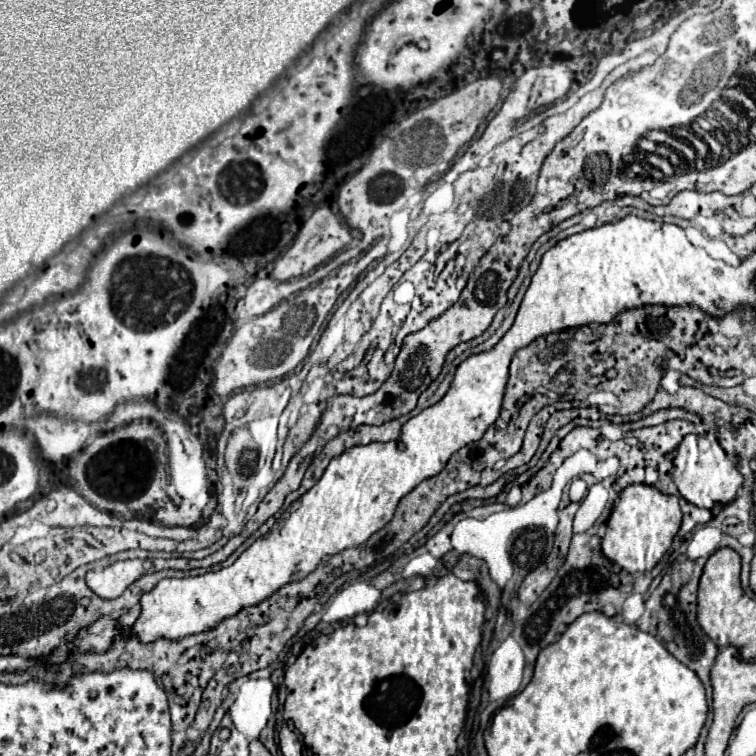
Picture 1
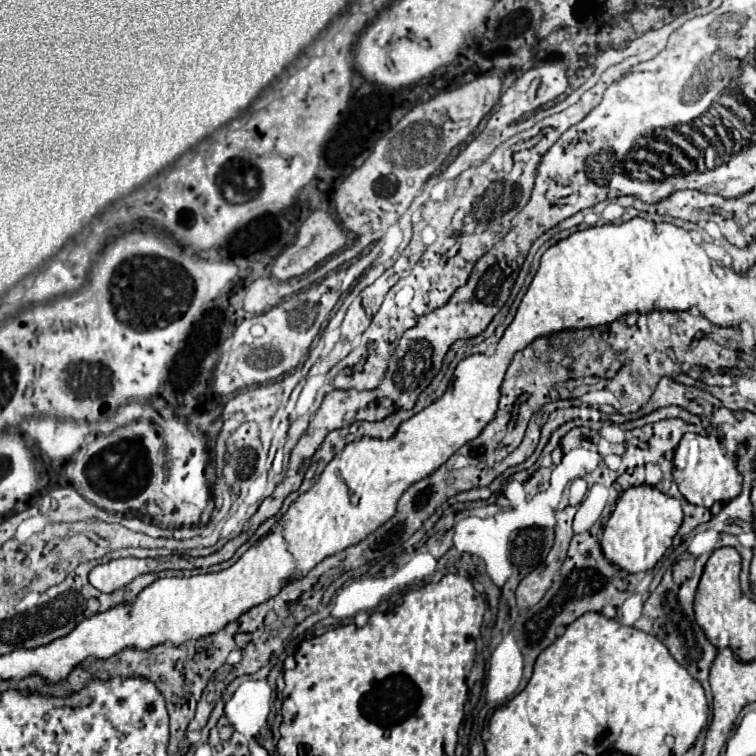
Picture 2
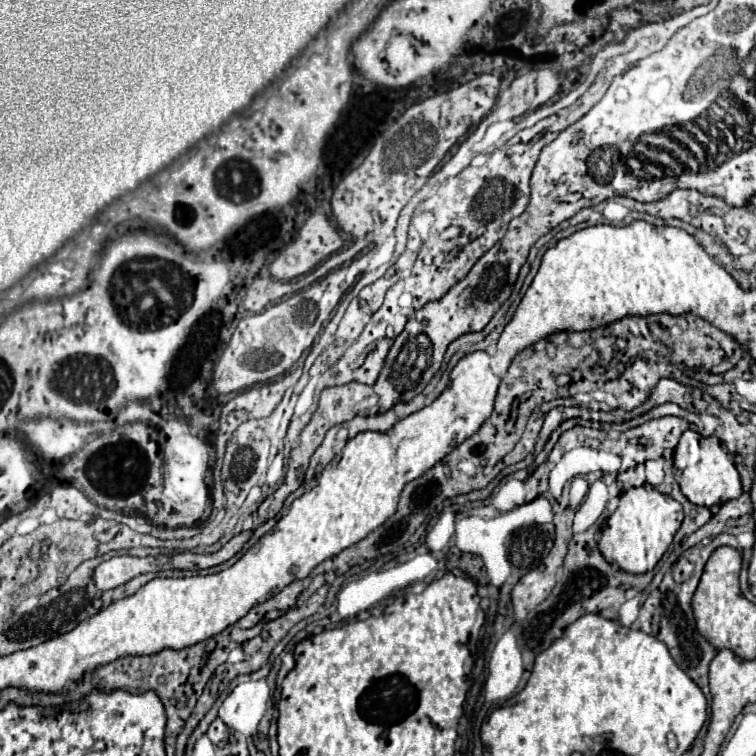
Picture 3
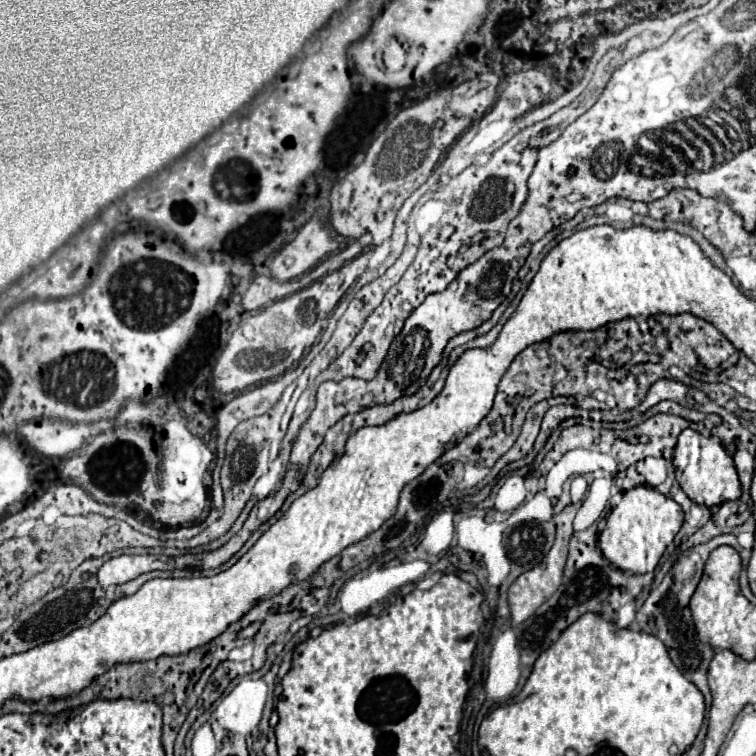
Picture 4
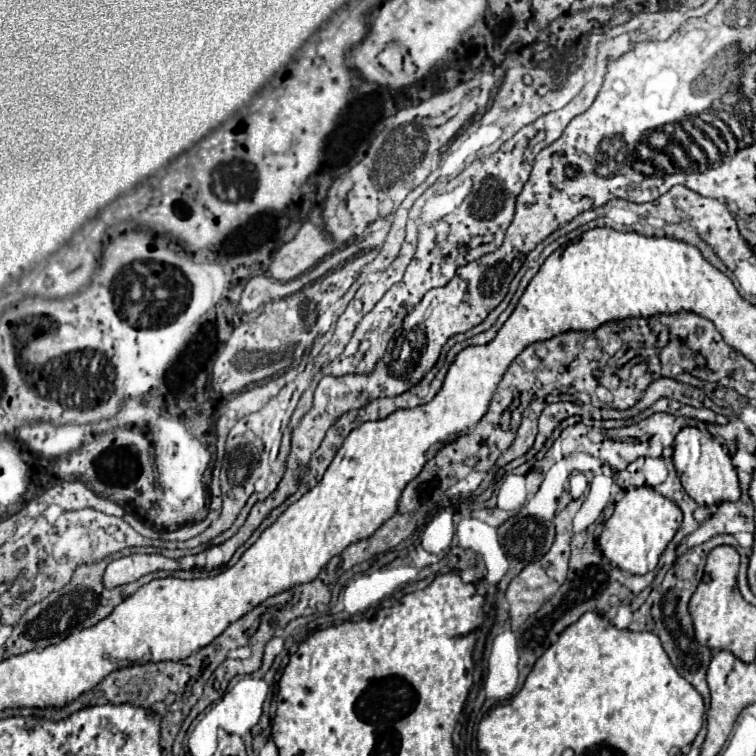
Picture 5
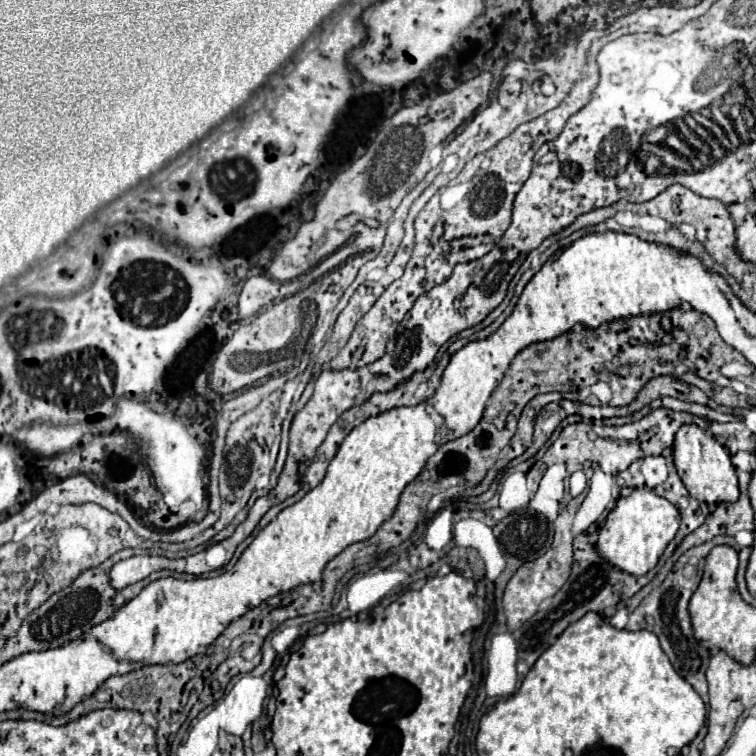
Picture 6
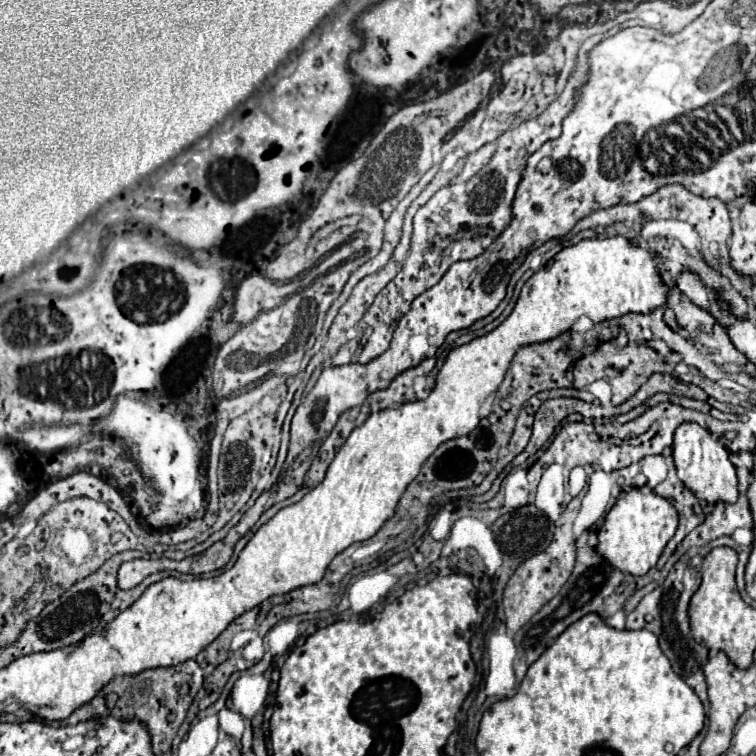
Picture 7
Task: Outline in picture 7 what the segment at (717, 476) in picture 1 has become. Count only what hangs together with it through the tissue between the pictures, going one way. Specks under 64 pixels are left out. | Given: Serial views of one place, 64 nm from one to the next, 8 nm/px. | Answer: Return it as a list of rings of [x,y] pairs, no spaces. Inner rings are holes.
[[[684,422],[676,428],[672,443],[672,457],[678,478],[700,498],[708,504],[720,502],[736,502],[738,500],[738,478],[736,468],[730,462],[730,452],[712,434],[698,426],[696,422]]]

